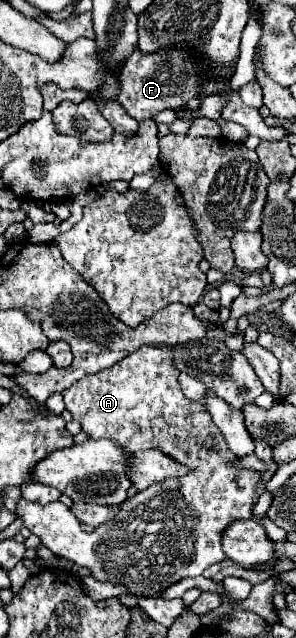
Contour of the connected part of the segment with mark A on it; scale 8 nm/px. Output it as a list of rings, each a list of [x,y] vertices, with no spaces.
[[[145,345],[113,367],[75,381],[63,391],[63,397],[65,409],[73,415],[75,421],[81,423],[83,431],[89,433],[91,439],[111,439],[125,447],[125,451],[161,449],[163,453],[171,455],[191,469],[187,477],[167,479],[165,483],[155,483],[149,489],[139,491],[135,497],[123,503],[121,513],[113,521],[97,527],[91,533],[85,533],[81,529],[77,517],[61,501],[39,505],[21,499],[17,505],[17,517],[23,519],[23,525],[29,527],[31,533],[35,533],[41,543],[47,545],[55,555],[65,557],[79,567],[87,567],[97,581],[123,585],[127,593],[135,595],[137,599],[159,597],[169,585],[179,583],[185,577],[199,577],[209,565],[223,561],[225,553],[221,549],[221,533],[231,521],[253,517],[253,495],[261,479],[259,471],[231,467],[231,461],[235,461],[237,457],[227,449],[227,443],[223,441],[215,423],[209,419],[209,413],[205,413],[199,403],[189,401],[183,395],[177,381],[179,371],[173,367],[171,361],[171,347]]]

